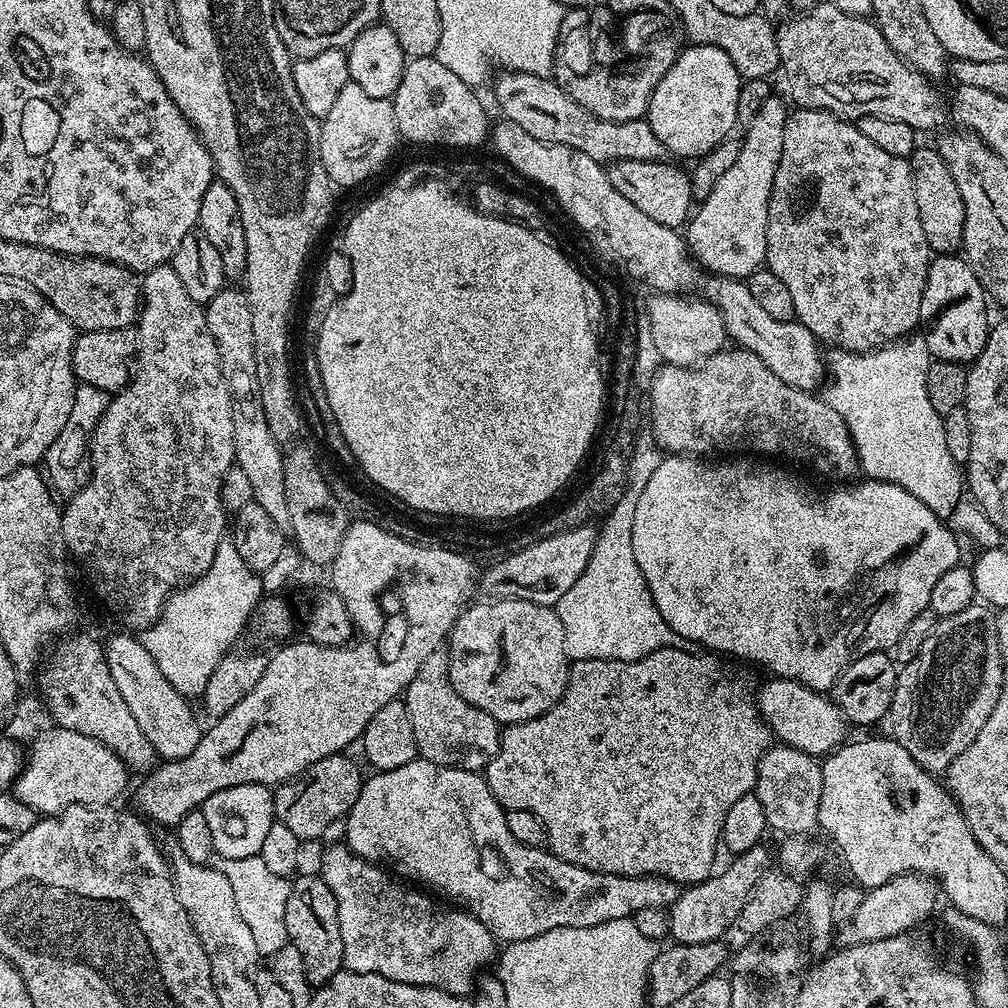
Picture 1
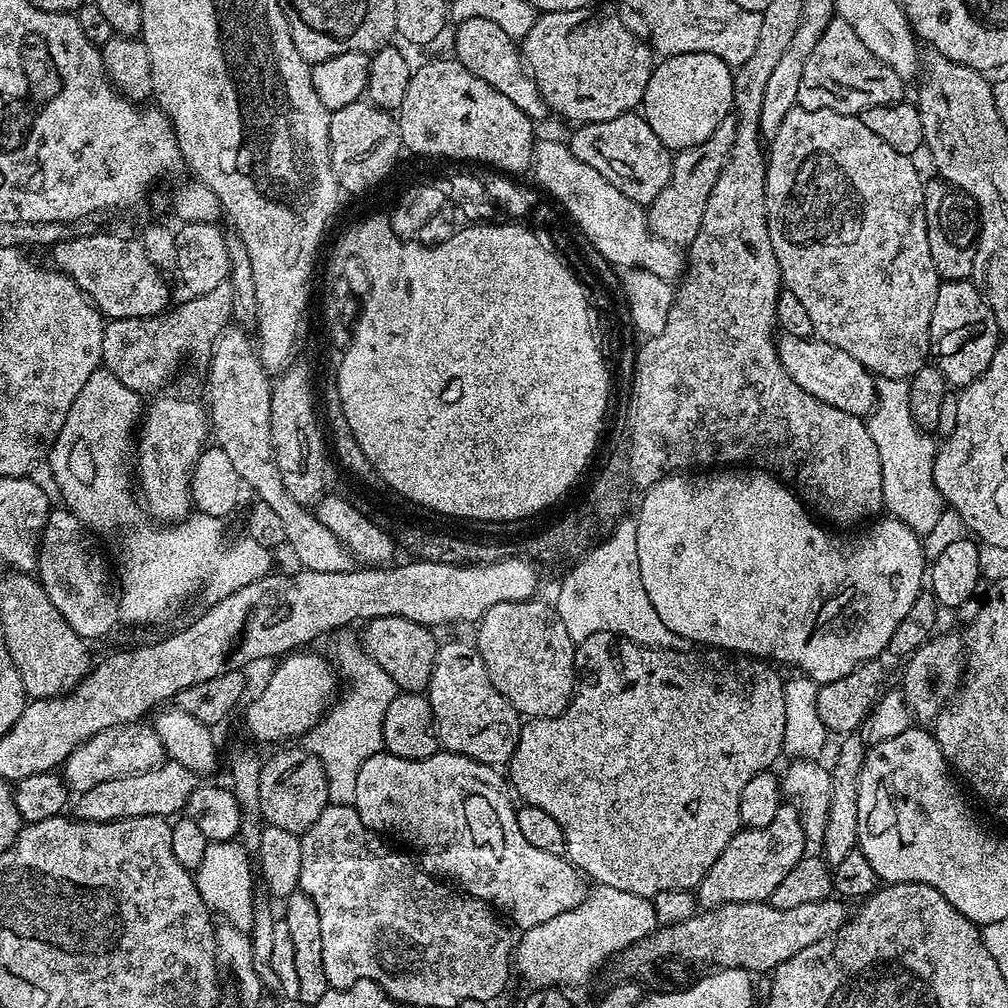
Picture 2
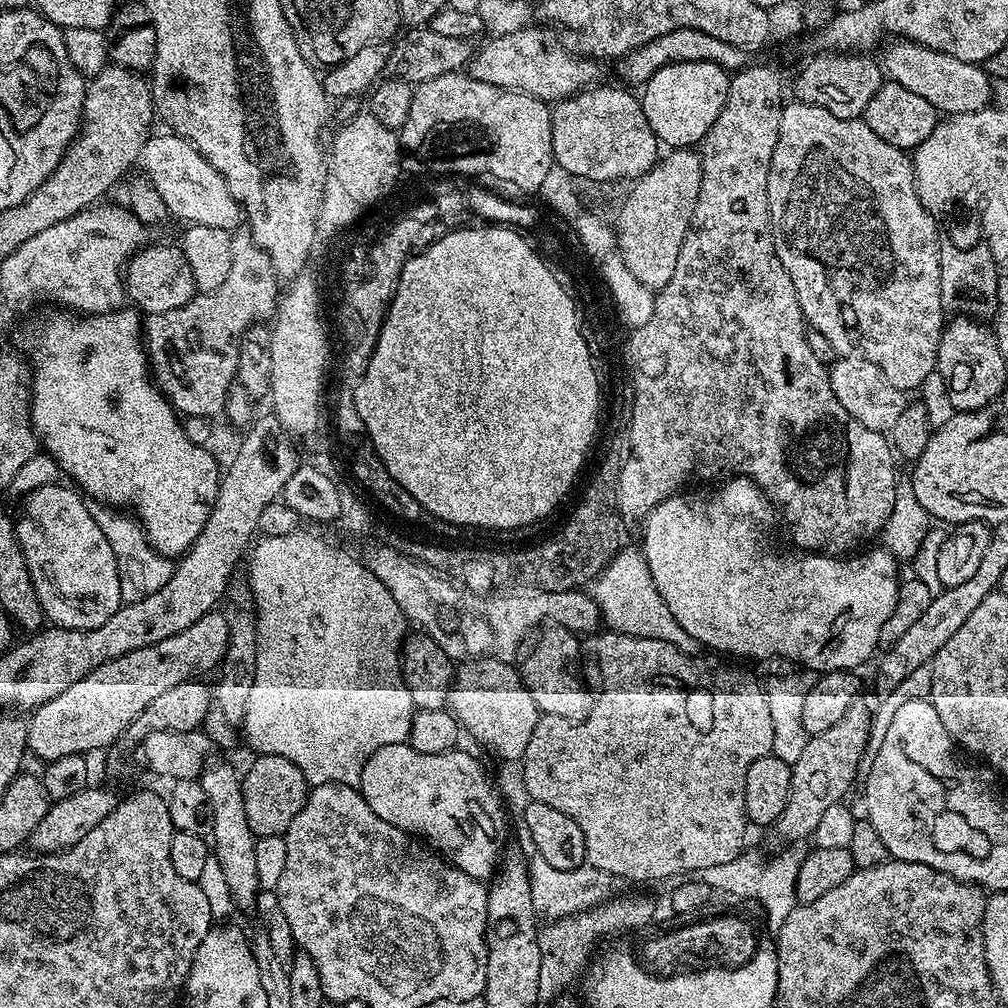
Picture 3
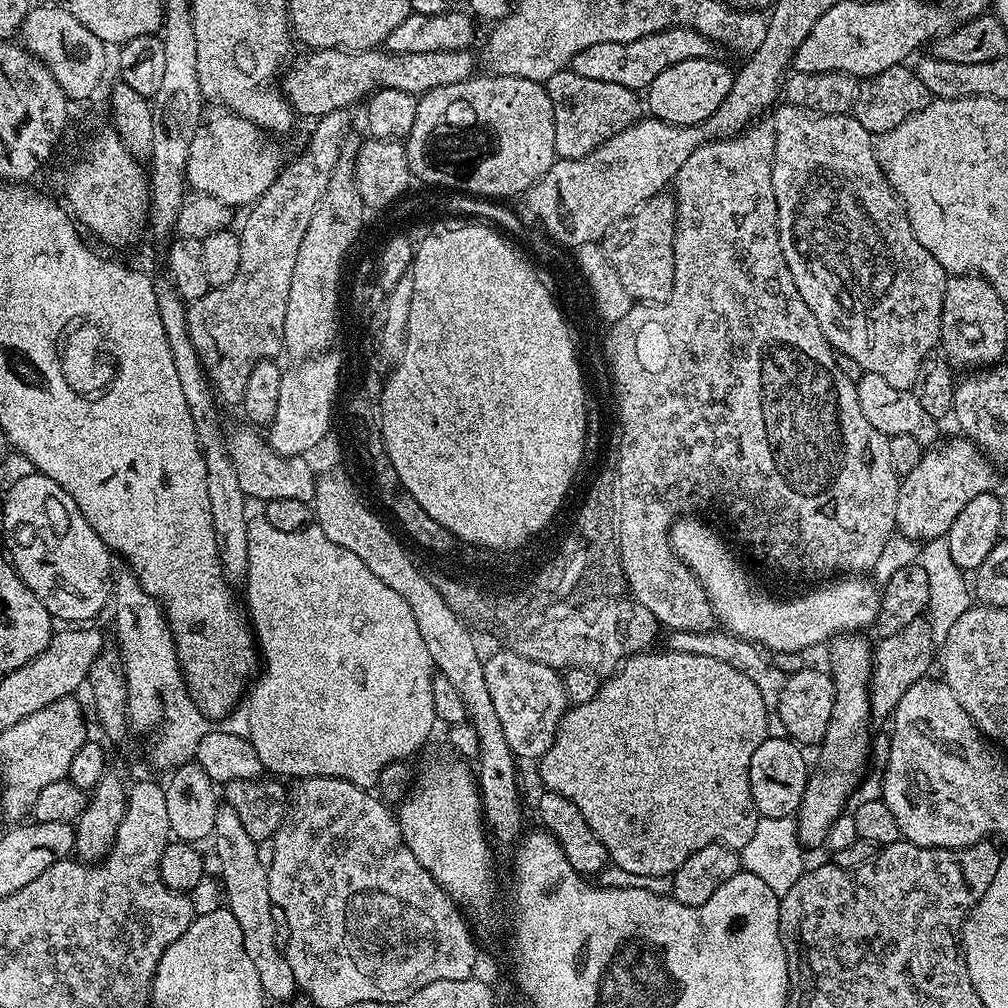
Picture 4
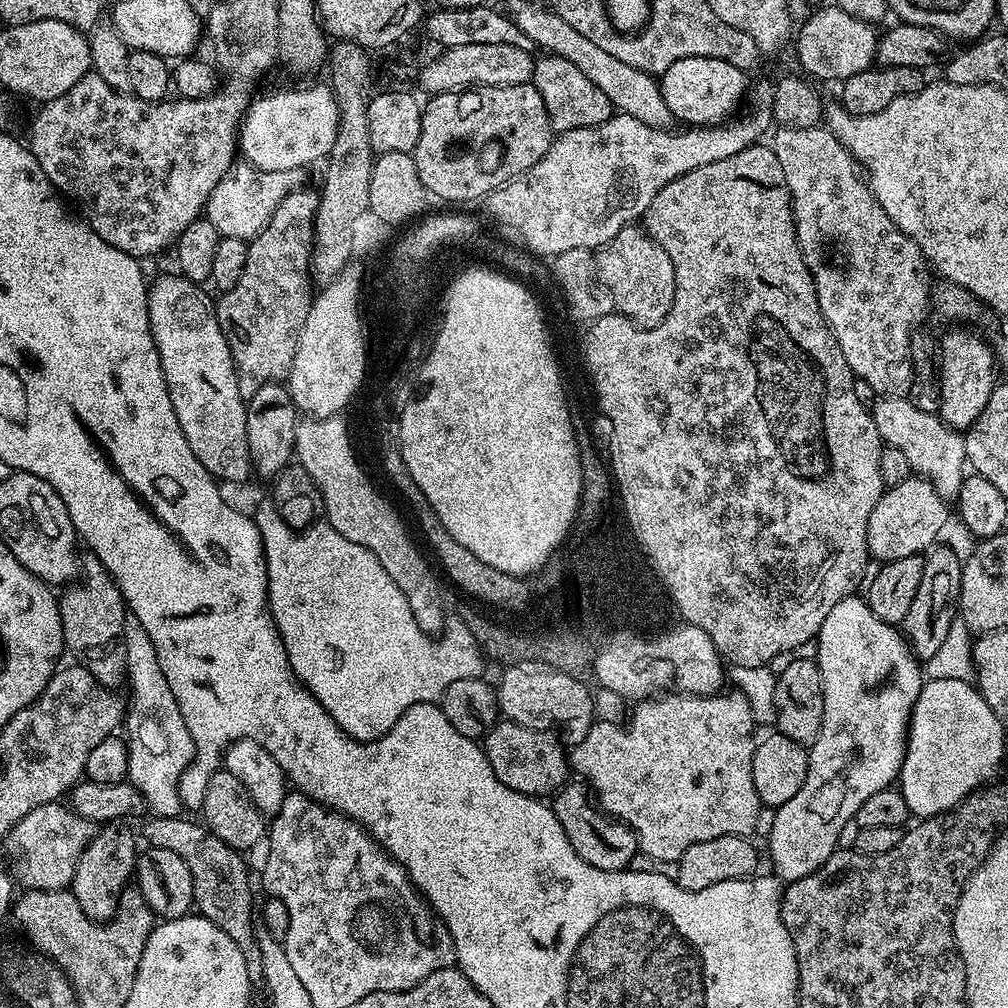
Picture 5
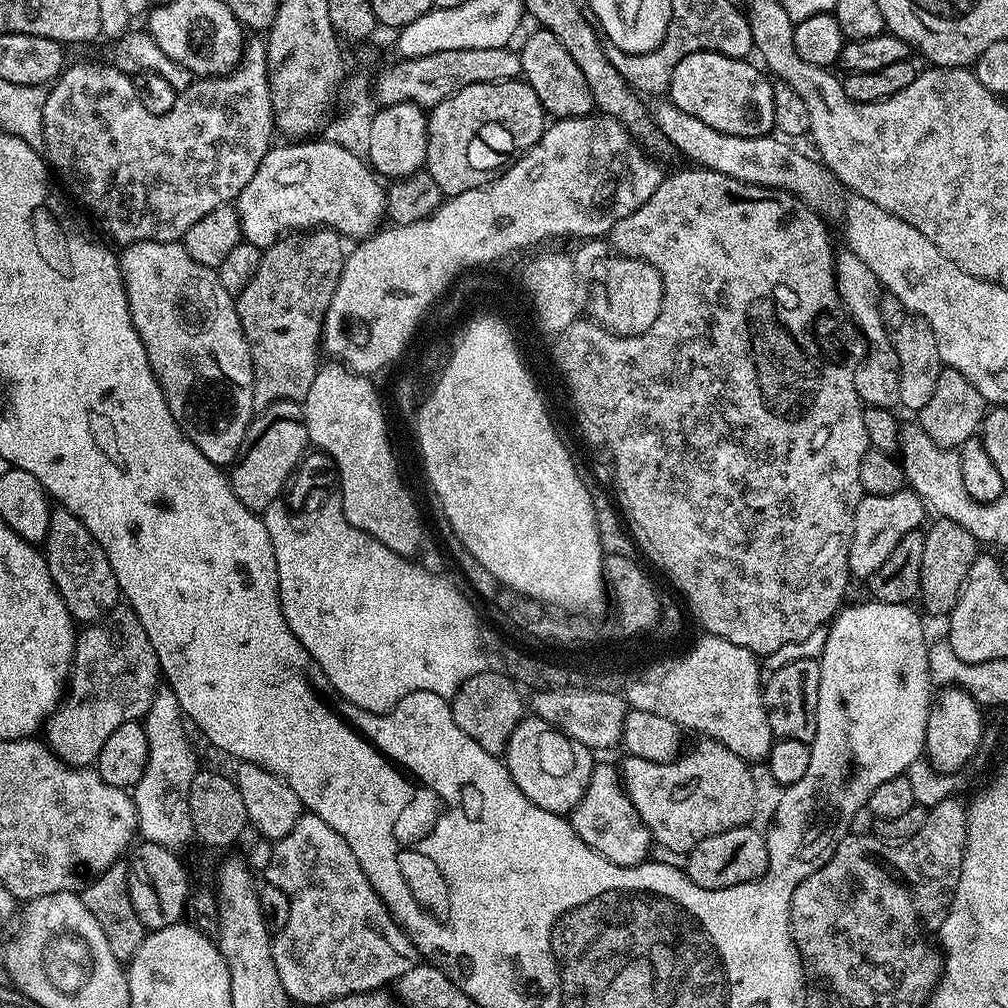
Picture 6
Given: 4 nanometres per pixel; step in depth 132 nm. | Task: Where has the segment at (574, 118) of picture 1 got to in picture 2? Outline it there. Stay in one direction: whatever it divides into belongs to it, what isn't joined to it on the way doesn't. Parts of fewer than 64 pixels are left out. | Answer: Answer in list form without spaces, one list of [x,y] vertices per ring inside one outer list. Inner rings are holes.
[[[466,18],[459,21],[456,27],[456,52],[454,58],[470,74],[478,74],[482,82],[490,82],[498,94],[506,94],[518,110],[525,112],[533,122],[540,122],[550,116],[548,103],[542,98],[538,86],[528,75],[528,69],[524,67],[523,59],[517,41],[502,26],[490,22],[490,18]]]

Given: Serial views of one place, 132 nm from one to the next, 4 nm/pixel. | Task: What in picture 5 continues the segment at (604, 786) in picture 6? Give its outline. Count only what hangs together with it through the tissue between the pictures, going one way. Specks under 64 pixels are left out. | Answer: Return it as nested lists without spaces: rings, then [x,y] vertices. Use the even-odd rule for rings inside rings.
[[[565,783],[564,787],[551,797],[550,807],[558,822],[562,822],[562,830],[566,830],[566,838],[570,838],[574,854],[578,854],[582,862],[598,866],[598,870],[625,871],[631,865],[628,863],[638,856],[638,845],[632,829],[601,811],[583,783],[572,783]]]

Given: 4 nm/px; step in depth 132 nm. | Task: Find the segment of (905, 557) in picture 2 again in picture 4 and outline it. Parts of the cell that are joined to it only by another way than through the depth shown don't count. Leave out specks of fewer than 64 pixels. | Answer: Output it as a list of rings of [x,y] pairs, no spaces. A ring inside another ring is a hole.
[[[681,518],[672,525],[672,533],[668,535],[672,543],[672,552],[696,576],[696,580],[704,587],[704,593],[712,604],[712,612],[722,625],[723,631],[748,640],[749,643],[767,650],[769,653],[794,651],[807,653],[807,648],[816,648],[819,644],[827,645],[838,636],[856,634],[860,628],[871,629],[876,622],[880,609],[880,592],[877,585],[868,578],[840,578],[835,582],[816,586],[813,592],[805,596],[796,596],[793,600],[775,600],[772,596],[759,596],[748,585],[748,580],[740,572],[732,569],[732,556],[726,545],[720,541],[720,536],[708,524],[703,524],[700,518]]]

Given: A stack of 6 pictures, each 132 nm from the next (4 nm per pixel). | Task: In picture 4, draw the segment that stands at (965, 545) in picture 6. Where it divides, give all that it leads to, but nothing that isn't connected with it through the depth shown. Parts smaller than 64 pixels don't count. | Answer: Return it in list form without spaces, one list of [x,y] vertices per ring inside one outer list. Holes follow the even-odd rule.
[[[921,618],[910,622],[898,634],[879,637],[875,641],[872,654],[872,683],[870,695],[872,697],[872,715],[877,721],[887,721],[896,711],[898,702],[914,682],[925,679],[929,675],[928,667],[934,664],[934,657],[938,652],[938,644],[932,641],[932,628],[927,619]]]

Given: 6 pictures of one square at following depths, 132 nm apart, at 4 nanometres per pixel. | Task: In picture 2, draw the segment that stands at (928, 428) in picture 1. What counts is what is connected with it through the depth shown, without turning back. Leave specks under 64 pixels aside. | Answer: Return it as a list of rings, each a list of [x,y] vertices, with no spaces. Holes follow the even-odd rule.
[[[881,379],[877,383],[876,406],[866,423],[882,462],[882,498],[887,515],[910,526],[917,536],[928,536],[938,518],[942,518],[946,505],[934,482],[938,444],[932,441],[933,433],[920,428],[918,422],[914,422],[914,414],[910,414],[908,380]]]

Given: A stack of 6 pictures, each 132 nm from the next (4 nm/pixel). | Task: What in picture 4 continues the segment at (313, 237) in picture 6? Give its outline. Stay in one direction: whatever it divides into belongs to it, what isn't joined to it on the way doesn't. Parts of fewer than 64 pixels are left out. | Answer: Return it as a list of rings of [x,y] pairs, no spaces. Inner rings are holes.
[[[347,108],[331,112],[319,117],[308,138],[304,153],[297,160],[283,165],[279,176],[274,178],[270,190],[256,199],[255,204],[247,209],[248,217],[244,225],[238,228],[240,245],[242,246],[242,266],[238,266],[238,274],[234,274],[234,282],[226,282],[221,288],[209,288],[202,298],[191,301],[190,331],[192,345],[200,355],[200,363],[208,376],[208,383],[215,395],[228,404],[243,405],[246,381],[250,379],[250,370],[258,362],[270,360],[281,355],[284,347],[284,327],[286,326],[286,298],[290,298],[290,278],[294,278],[294,262],[298,262],[298,246],[302,246],[302,238],[310,226],[310,217],[318,202],[322,202],[322,194],[326,194],[326,186],[330,183],[330,174],[334,174],[334,166],[349,139],[348,131],[352,128],[353,113]]]

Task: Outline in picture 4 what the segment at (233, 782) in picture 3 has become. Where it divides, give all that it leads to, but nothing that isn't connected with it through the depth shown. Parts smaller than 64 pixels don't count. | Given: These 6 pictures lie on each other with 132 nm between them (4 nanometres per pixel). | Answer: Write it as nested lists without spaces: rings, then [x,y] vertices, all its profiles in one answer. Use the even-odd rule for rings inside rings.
[[[226,803],[217,807],[212,836],[216,840],[216,860],[220,863],[218,878],[222,883],[222,896],[226,907],[232,911],[234,918],[238,918],[238,926],[242,930],[242,944],[246,946],[246,954],[250,954],[254,970],[258,970],[265,997],[269,1001],[291,1001],[298,992],[296,979],[294,970],[290,970],[285,949],[279,948],[278,938],[274,935],[276,908],[270,898],[267,867],[258,859],[257,840],[246,834],[238,814],[234,814],[234,810]]]

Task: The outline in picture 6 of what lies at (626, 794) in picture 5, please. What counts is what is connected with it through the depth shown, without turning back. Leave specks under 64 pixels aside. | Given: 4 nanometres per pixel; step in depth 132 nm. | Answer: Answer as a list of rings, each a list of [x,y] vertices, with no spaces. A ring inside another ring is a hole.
[[[700,738],[692,749],[685,751],[675,760],[666,762],[646,762],[646,758],[623,757],[624,764],[619,765],[620,779],[624,781],[624,789],[634,802],[634,808],[650,830],[653,841],[666,850],[692,852],[698,842],[710,838],[714,834],[722,834],[726,830],[743,828],[751,825],[756,816],[756,780],[752,777],[749,761],[734,754],[717,740]]]

